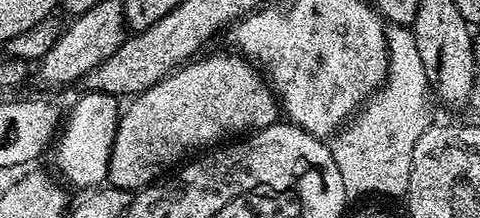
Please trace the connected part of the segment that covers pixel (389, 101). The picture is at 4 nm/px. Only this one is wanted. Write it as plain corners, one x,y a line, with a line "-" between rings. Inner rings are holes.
393,26
387,32
389,70
387,82
360,105
359,111
332,137
333,157
343,174
343,186
350,197
382,192
385,196
404,197
409,190
411,154
415,142
427,127
425,91
430,91
425,73
425,57
415,47
412,31

